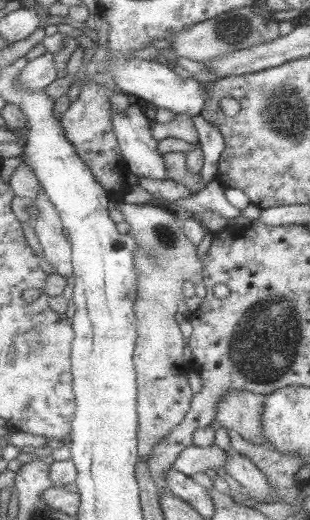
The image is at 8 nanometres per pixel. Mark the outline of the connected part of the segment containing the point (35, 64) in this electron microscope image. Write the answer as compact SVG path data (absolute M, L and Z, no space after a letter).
M46 52L28 63L26 70L20 74L20 85L30 91L44 91L52 82L58 80L58 68L54 57L58 54Z

